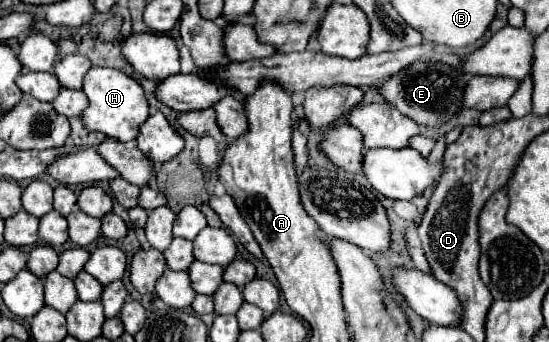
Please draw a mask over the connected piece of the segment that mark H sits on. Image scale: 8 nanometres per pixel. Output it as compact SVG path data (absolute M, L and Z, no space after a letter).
M93 67L85 75L83 93L89 99L89 107L83 113L83 123L91 131L101 131L103 135L117 139L121 143L133 141L139 135L139 127L149 119L149 103L145 99L143 87L119 69Z

